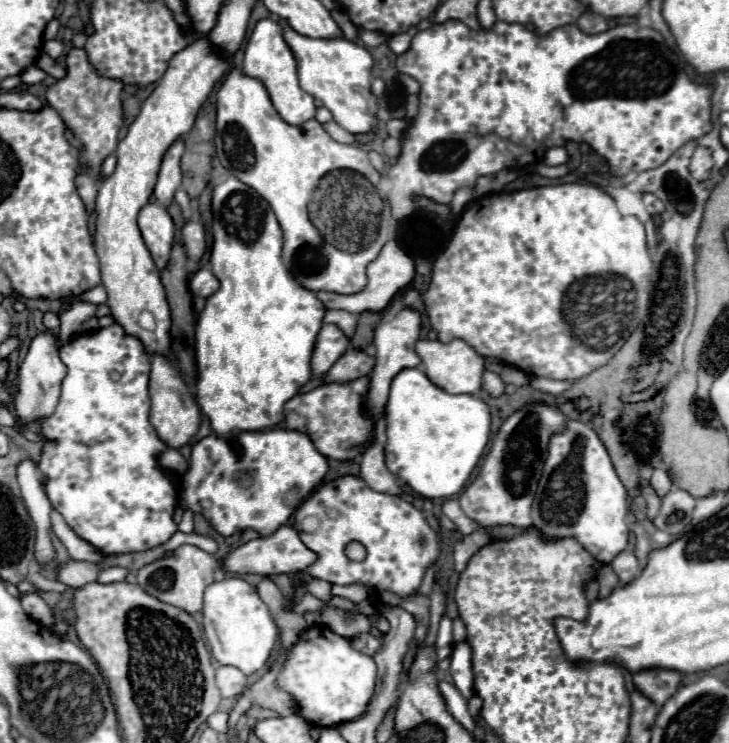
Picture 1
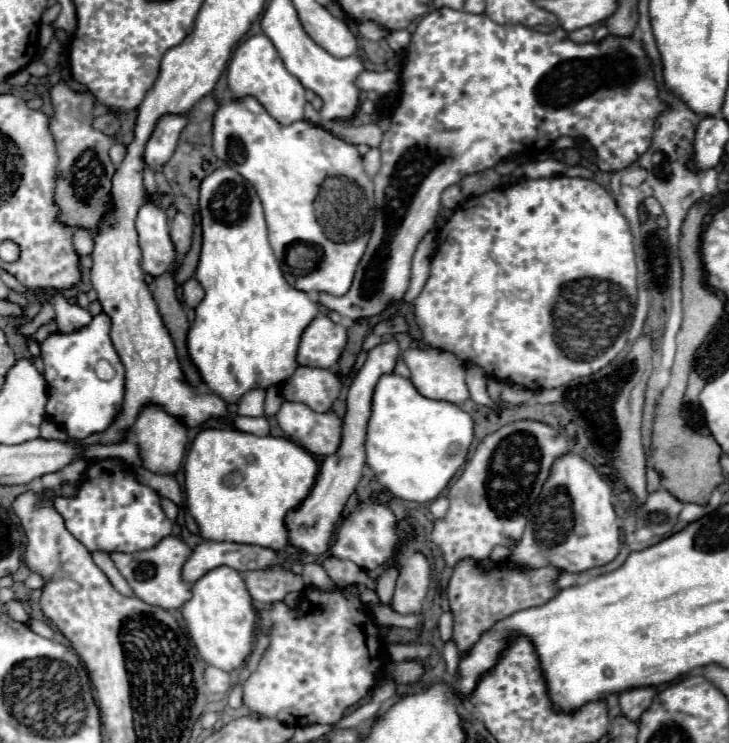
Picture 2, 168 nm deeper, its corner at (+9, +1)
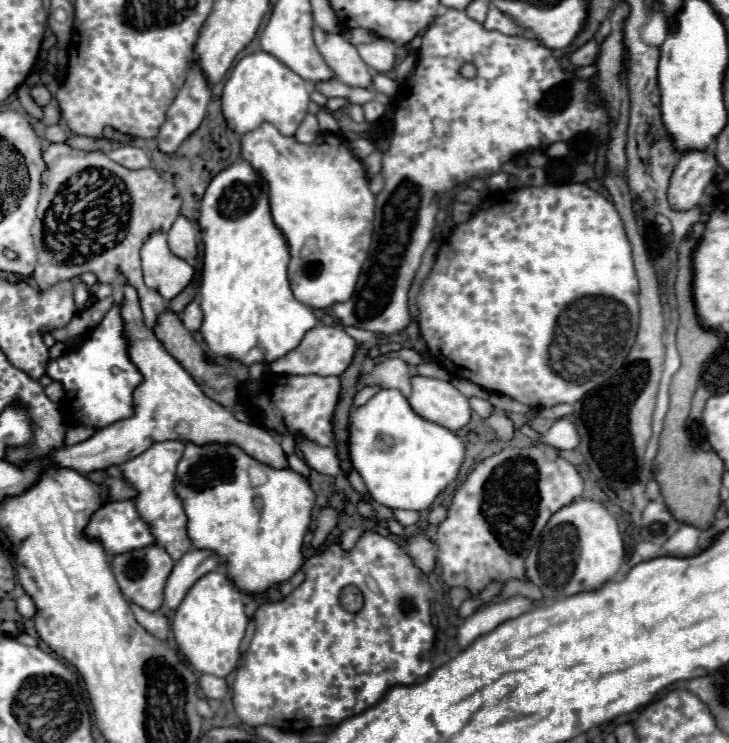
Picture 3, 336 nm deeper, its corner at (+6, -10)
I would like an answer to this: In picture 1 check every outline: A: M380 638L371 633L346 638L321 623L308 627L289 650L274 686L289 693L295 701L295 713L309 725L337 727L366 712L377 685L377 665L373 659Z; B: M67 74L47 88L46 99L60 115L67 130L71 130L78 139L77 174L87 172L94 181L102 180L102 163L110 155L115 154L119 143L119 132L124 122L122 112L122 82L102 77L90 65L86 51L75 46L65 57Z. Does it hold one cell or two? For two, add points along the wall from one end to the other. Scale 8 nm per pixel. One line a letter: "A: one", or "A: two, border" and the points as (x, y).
A: two, border (351, 638), (351, 643), (358, 650), (372, 656)
B: one

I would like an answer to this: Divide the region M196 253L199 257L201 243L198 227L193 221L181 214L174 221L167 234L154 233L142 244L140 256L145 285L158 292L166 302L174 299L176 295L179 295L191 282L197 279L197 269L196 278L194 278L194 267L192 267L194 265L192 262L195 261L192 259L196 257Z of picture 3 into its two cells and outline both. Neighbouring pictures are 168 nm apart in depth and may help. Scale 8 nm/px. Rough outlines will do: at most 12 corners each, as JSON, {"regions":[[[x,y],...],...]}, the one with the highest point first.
{"regions":[[[182,214],[167,243],[189,263],[201,253],[198,227]],[[163,232],[145,240],[145,285],[166,302],[197,279]]]}

